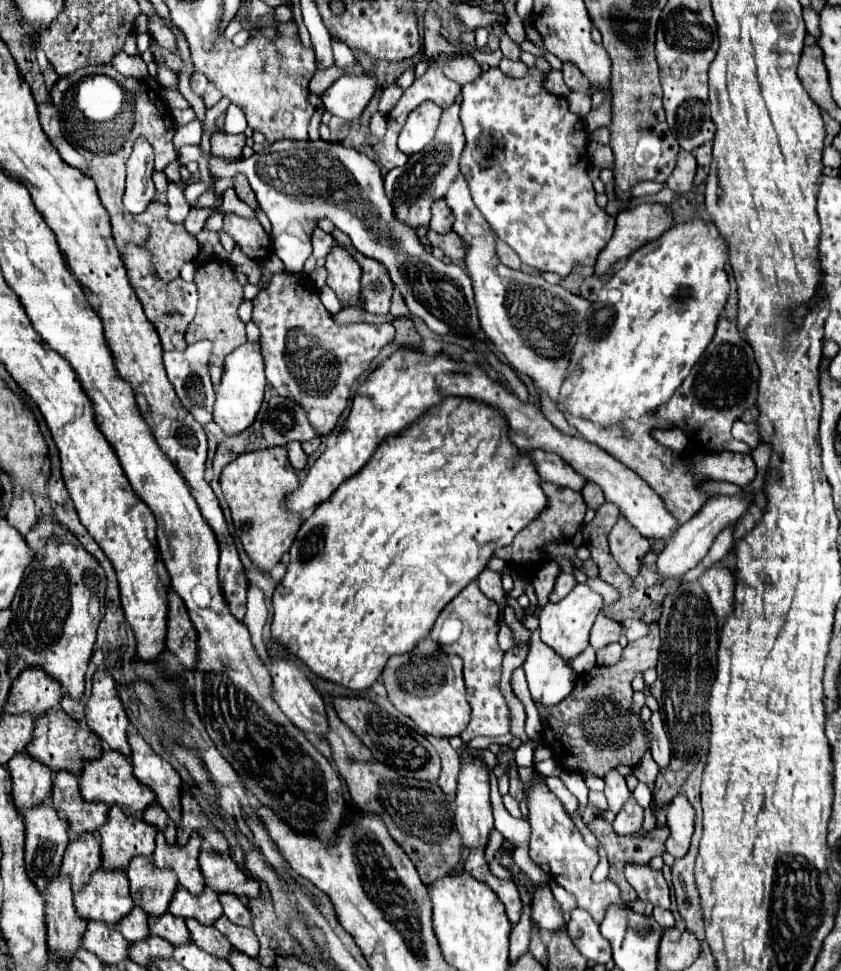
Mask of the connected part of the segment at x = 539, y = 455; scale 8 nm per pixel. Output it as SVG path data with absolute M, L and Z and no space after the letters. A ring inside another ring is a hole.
M528 452L532 454L532 458L536 460L536 468L542 474L542 480L552 482L556 486L566 486L572 490L582 490L586 484L586 478L580 476L578 472L572 470L572 466L568 466L568 462L564 462L558 454L552 452Z

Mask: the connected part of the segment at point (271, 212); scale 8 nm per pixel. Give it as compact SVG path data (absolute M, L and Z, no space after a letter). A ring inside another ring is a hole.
M280 140L264 144L262 152L236 162L202 154L200 146L182 146L180 162L198 162L200 166L200 178L184 190L188 204L194 204L200 194L204 194L218 179L234 177L238 172L248 176L260 208L272 222L272 248L284 263L286 272L302 273L312 252L312 232L322 218L328 218L338 230L350 236L352 246L358 252L378 260L388 270L390 280L394 288L400 290L408 310L422 318L432 332L442 336L472 336L480 330L472 284L466 270L458 264L446 264L434 258L418 240L416 230L396 220L392 202L384 194L380 168L366 154L360 154L354 148L346 148L338 142ZM314 154L324 154L324 196L316 196L314 188L310 188L306 180L312 178L314 182L316 176L322 174Z

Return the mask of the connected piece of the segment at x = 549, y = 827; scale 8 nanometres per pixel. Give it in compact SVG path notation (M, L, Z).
M536 776L530 782L528 794L526 794L526 804L528 804L528 822L532 828L532 836L530 836L530 858L538 864L538 862L548 862L550 864L550 874L552 878L566 888L568 892L572 892L578 900L578 908L584 908L592 914L592 918L596 918L596 922L602 922L604 918L604 910L610 904L624 904L620 898L620 890L614 882L604 880L600 884L592 882L590 874L598 864L598 852L594 848L590 848L582 834L578 832L578 828L574 826L574 822L570 820L570 816L564 812L562 802L550 792L550 788L546 786L544 776Z

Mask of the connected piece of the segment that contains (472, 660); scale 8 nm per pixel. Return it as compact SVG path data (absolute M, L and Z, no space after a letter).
M476 580L470 582L438 616L430 638L438 642L438 632L442 628L442 622L450 616L456 616L462 622L462 634L460 638L450 644L442 646L446 652L458 654L464 660L464 684L468 692L468 704L472 708L472 718L466 726L466 730L460 734L464 742L470 742L476 736L502 736L510 732L510 710L506 706L504 696L500 694L500 672L502 672L502 656L504 652L498 648L496 634L498 634L498 606L490 598L486 598Z

